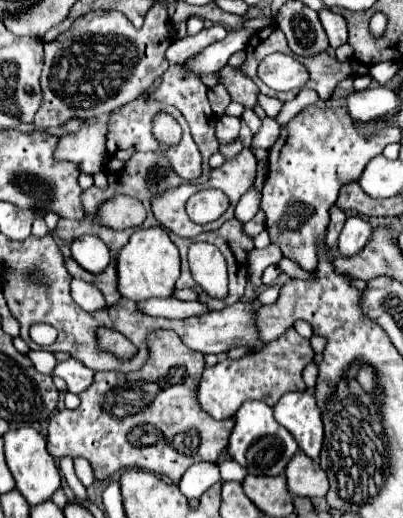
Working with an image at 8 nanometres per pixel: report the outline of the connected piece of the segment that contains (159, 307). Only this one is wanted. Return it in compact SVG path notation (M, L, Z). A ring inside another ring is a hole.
M169 296L169 298L149 298L145 302L137 302L137 312L163 318L189 318L207 312L207 308L201 306L201 302L181 302Z

